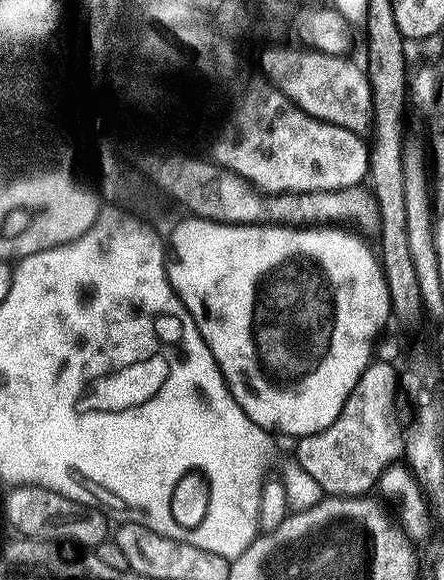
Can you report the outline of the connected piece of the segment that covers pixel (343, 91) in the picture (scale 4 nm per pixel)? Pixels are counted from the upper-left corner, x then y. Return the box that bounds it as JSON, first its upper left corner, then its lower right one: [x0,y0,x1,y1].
[259,43,376,127]

